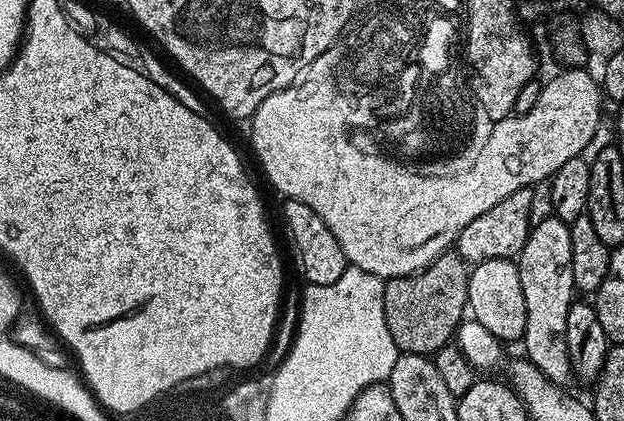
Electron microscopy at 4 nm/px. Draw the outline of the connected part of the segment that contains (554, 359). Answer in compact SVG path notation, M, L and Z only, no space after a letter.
M549 218L531 226L524 249L516 256L520 285L524 288L524 305L528 313L526 331L521 346L526 346L525 358L529 359L548 381L559 385L571 382L574 370L568 357L566 326L568 309L575 302L576 292L572 281L572 237L570 224L563 219Z

